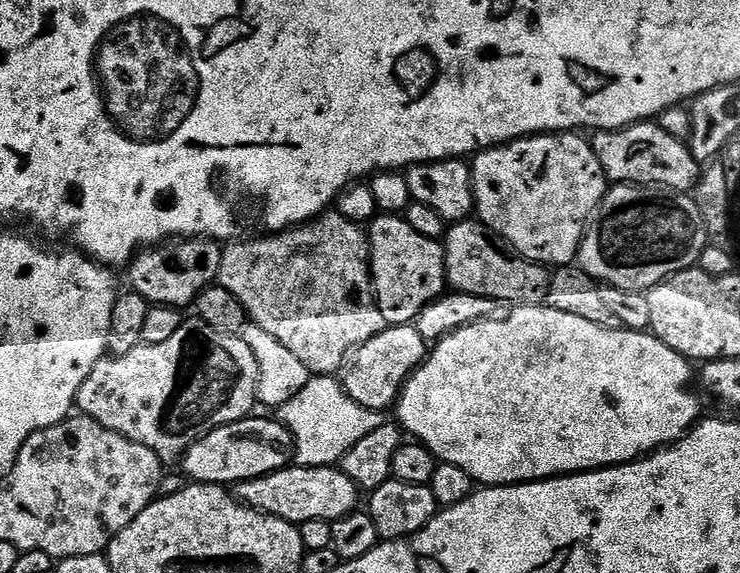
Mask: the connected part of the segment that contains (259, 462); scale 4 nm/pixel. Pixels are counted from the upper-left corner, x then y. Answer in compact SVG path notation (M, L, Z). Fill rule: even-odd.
M245 418L223 424L192 441L182 457L183 475L197 484L235 486L242 480L269 476L279 468L289 467L294 456L292 433L279 419L256 419Z

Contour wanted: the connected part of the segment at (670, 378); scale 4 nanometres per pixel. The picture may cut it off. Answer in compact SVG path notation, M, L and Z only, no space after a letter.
M543 303L516 306L509 312L512 312L509 316L501 315L499 318L467 324L435 341L425 355L424 363L412 373L400 391L400 399L394 405L395 419L407 435L408 432L412 435L409 437L432 451L437 461L462 466L462 470L466 470L473 481L484 486L531 484L533 480L551 480L577 472L595 472L597 468L612 468L616 464L631 464L645 454L655 452L657 448L682 439L701 419L700 400L688 389L688 383L694 380L693 365L682 354L670 350L670 346L653 336L651 331L633 332L623 326L603 328L594 322L586 322L586 318L562 314L562 310L554 310Z

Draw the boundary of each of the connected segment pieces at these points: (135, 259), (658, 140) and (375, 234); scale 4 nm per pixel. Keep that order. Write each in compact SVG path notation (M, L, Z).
M172 238L145 247L133 255L127 265L127 287L142 294L149 306L191 309L204 288L213 287L220 274L221 245L207 238Z
M658 122L629 124L618 130L596 132L593 137L590 143L594 154L602 166L604 177L612 184L655 186L669 192L688 194L695 189L700 178L701 161L694 158L685 141L666 134Z
M380 214L367 225L372 290L385 325L410 324L426 306L445 295L448 275L444 246L413 230L403 215Z

